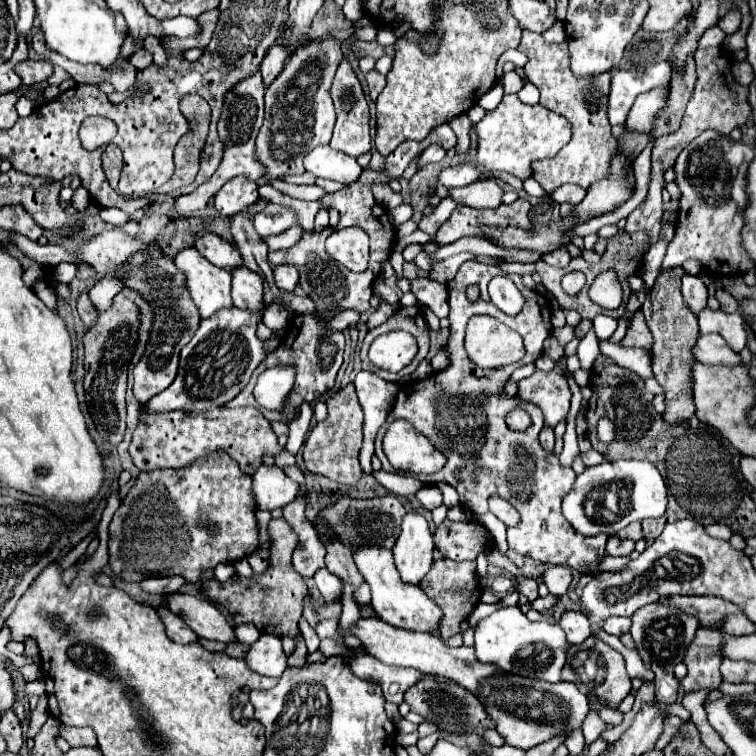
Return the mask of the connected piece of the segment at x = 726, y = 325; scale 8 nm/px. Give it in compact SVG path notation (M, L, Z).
M706 309L698 315L700 333L718 333L726 339L732 351L740 353L746 347L746 331L740 313L724 313Z

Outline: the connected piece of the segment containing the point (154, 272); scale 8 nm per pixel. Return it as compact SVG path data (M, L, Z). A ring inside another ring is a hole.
M162 255L160 259L152 259L148 267L130 271L130 275L126 275L126 285L140 291L142 297L148 299L156 311L150 343L146 347L144 357L140 359L140 363L134 369L134 397L140 403L146 403L150 397L162 393L174 381L180 349L192 339L194 331L198 329L200 313L194 307L186 291L186 285L182 283L182 273L174 267L172 257Z

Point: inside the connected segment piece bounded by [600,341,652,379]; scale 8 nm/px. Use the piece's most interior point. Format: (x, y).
(640, 362)

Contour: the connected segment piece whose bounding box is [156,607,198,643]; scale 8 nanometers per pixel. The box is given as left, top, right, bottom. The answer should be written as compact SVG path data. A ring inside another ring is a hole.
M158 607L156 613L160 615L160 619L162 619L164 627L166 627L166 635L174 643L192 643L192 641L198 641L198 635L194 635L194 631L186 623L182 623L182 619L172 615L166 607Z

